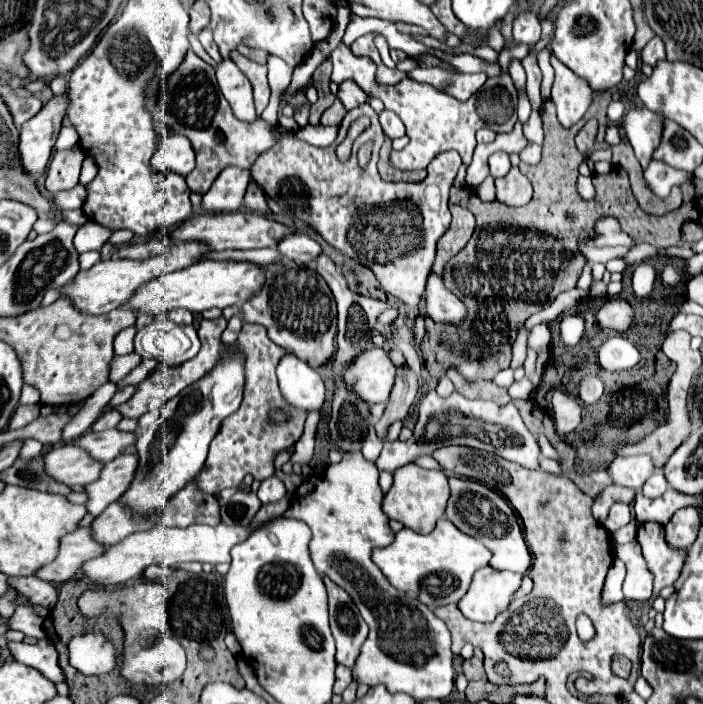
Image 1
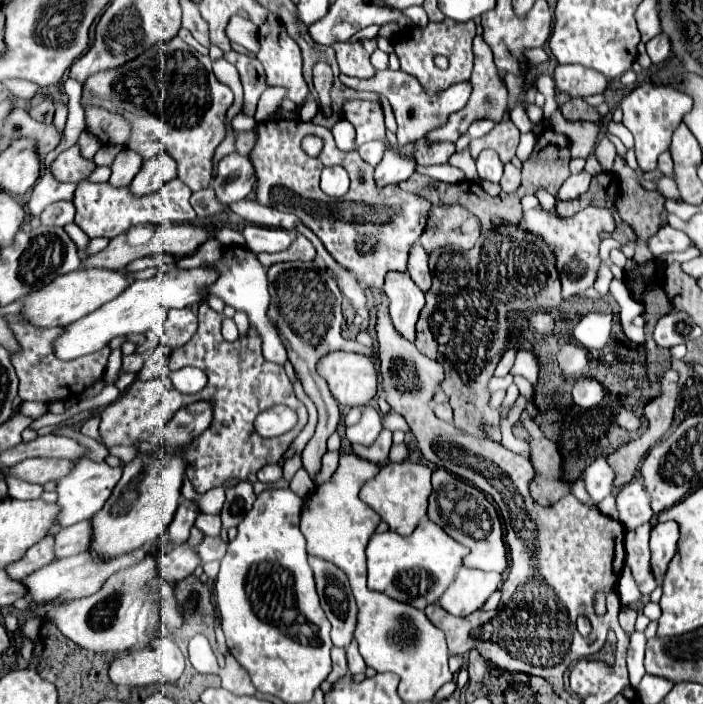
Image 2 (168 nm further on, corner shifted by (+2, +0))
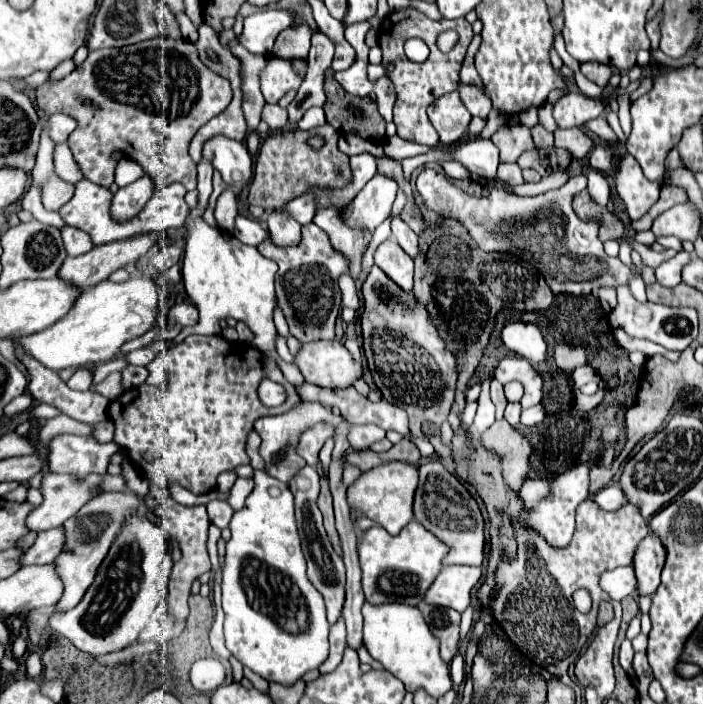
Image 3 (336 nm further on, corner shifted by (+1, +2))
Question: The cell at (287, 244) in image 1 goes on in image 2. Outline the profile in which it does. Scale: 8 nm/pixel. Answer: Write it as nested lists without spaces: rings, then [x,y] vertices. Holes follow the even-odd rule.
[[[246,225],[242,235],[246,239],[248,249],[252,249],[254,253],[284,251],[292,243],[292,235],[288,231],[262,225]]]

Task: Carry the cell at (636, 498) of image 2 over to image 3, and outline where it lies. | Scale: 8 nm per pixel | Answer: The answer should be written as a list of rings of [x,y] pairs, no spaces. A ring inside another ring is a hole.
[[[617,483],[607,485],[605,489],[601,489],[601,491],[599,491],[597,495],[593,495],[591,499],[593,499],[595,503],[599,503],[599,507],[605,507],[607,511],[617,511],[617,509],[621,509],[623,505],[629,503],[625,491],[623,491],[621,485],[617,485]]]

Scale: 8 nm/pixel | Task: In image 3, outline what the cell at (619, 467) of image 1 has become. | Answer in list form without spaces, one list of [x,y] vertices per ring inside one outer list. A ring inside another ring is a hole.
[[[577,465],[563,475],[557,475],[553,481],[551,495],[545,501],[539,501],[537,507],[533,507],[531,525],[555,547],[565,547],[571,541],[573,529],[575,529],[575,509],[579,503],[589,499],[589,465]]]

